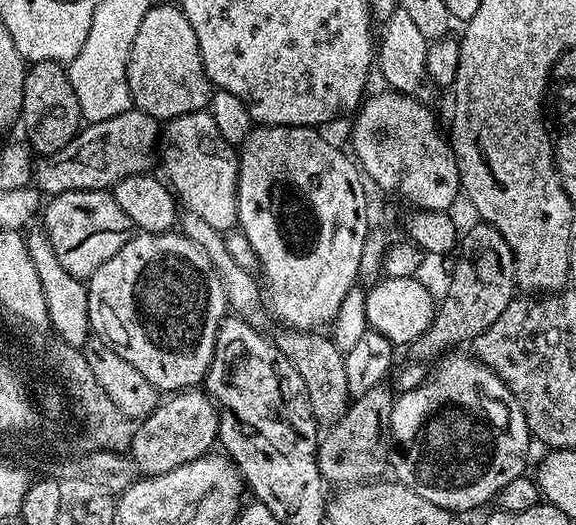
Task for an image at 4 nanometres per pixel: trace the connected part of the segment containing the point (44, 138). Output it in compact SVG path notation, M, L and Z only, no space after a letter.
M32 63L27 68L25 77L25 93L23 94L23 114L21 127L27 130L25 136L32 152L45 155L43 157L55 157L62 147L70 148L81 130L81 116L77 105L77 93L73 93L73 85L67 76L67 69L61 63Z

